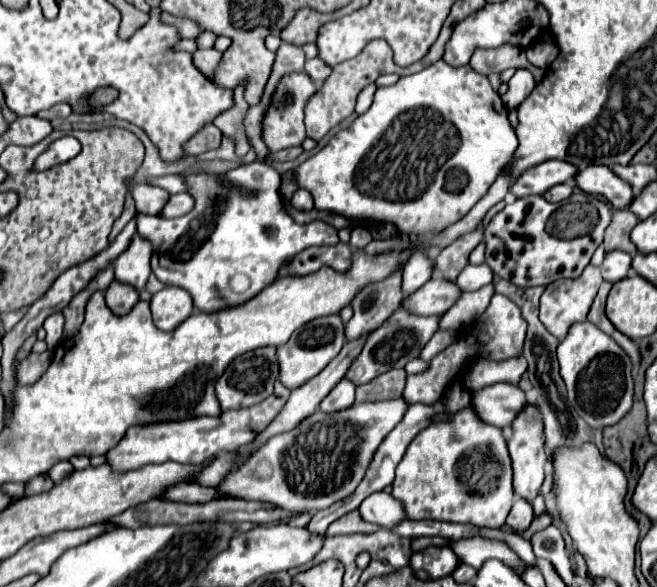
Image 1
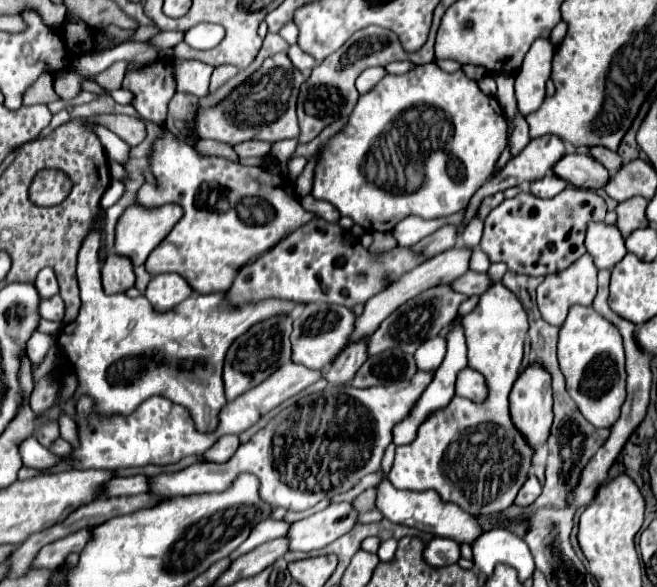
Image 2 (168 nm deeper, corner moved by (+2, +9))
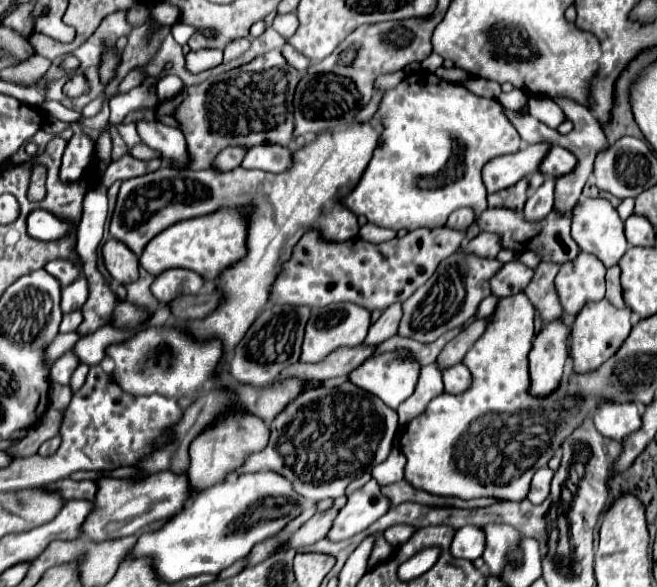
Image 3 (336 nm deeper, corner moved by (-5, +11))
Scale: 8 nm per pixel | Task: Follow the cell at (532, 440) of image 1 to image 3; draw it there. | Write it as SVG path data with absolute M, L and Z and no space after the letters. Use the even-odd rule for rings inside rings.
M553 321L545 325L535 337L533 349L529 353L529 395L547 397L559 387L563 365L569 355L567 343L569 329L563 325L563 321Z

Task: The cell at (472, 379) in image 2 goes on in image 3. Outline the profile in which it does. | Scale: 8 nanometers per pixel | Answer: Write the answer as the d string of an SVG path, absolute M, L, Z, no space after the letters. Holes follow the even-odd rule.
M453 365L451 369L443 371L443 383L445 383L445 391L447 393L465 393L465 389L469 389L471 385L471 373L469 369L465 369L465 365Z

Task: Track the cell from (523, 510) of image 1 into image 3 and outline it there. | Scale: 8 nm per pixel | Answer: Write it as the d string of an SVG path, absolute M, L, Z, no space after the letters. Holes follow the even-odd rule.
M541 467L535 475L533 475L533 481L531 481L531 489L529 489L529 495L527 499L535 505L543 503L549 495L549 483L551 483L551 477L553 477L553 471L549 467Z

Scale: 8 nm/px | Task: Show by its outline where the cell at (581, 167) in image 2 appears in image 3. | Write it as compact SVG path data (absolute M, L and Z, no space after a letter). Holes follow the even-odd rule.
M553 145L547 157L543 159L539 171L547 177L561 177L565 173L571 173L573 165L577 165L577 157L573 157L569 149L563 149L561 145Z

